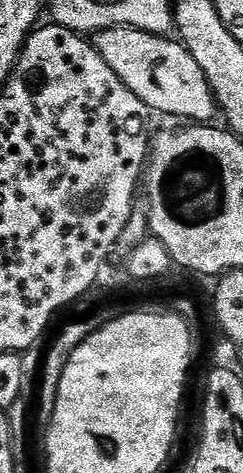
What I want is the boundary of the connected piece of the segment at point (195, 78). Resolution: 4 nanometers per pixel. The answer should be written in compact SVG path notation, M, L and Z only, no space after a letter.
M128 27L108 28L92 35L94 48L108 61L108 69L144 101L151 112L175 115L178 121L206 125L216 115L214 94L204 77L204 69L196 65L192 53L177 38L153 35Z

